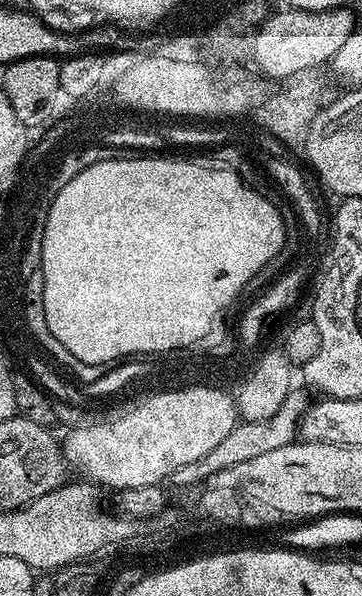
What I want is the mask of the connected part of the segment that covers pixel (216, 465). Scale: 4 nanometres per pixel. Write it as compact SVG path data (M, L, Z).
M293 392L286 396L282 408L270 420L265 422L241 421L222 441L202 460L194 460L194 464L186 464L186 468L178 468L171 476L171 485L199 487L208 477L221 472L224 468L234 468L234 464L242 464L242 460L255 460L257 456L263 456L266 452L275 452L278 448L286 448L297 441L300 432L300 420L302 417L302 405L300 406L299 393Z

